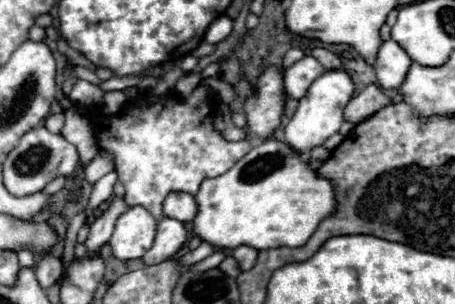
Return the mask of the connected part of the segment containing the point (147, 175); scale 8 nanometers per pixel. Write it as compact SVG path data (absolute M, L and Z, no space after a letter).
M200 85L188 99L162 97L152 105L136 103L126 113L102 117L96 139L102 149L114 155L116 173L126 189L130 207L146 207L156 219L162 217L162 203L168 193L184 191L196 195L200 183L208 177L218 177L234 167L250 149L250 141L226 141L212 125L214 105L206 97L206 87Z

